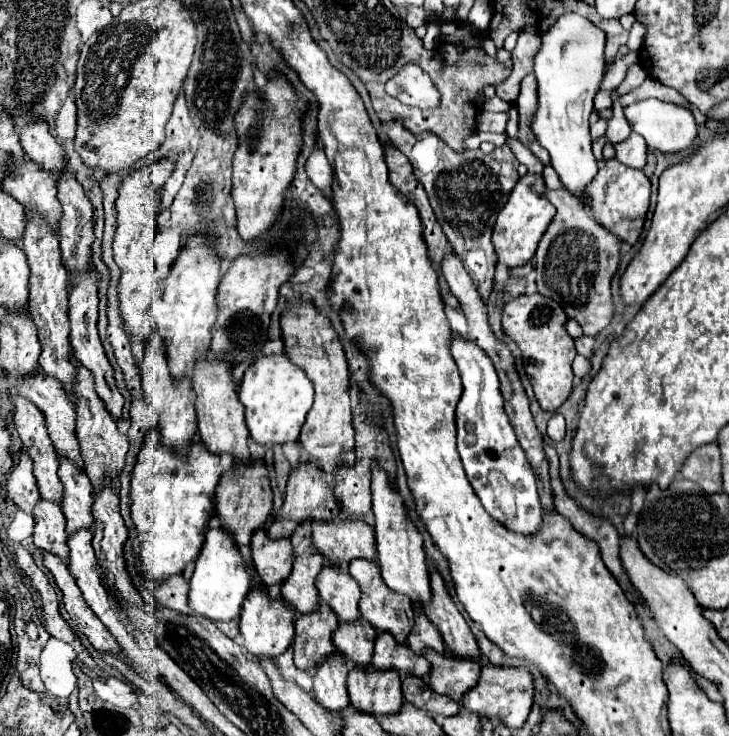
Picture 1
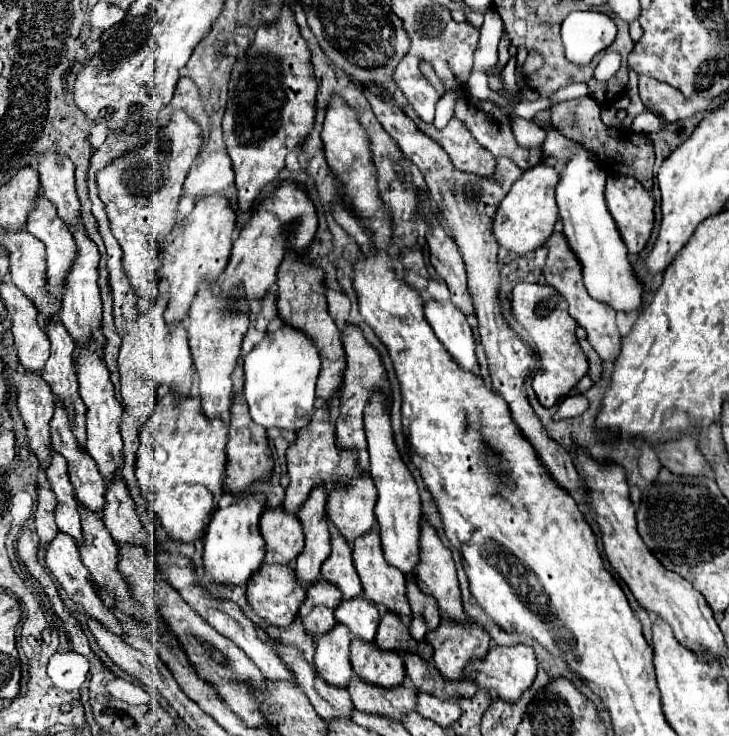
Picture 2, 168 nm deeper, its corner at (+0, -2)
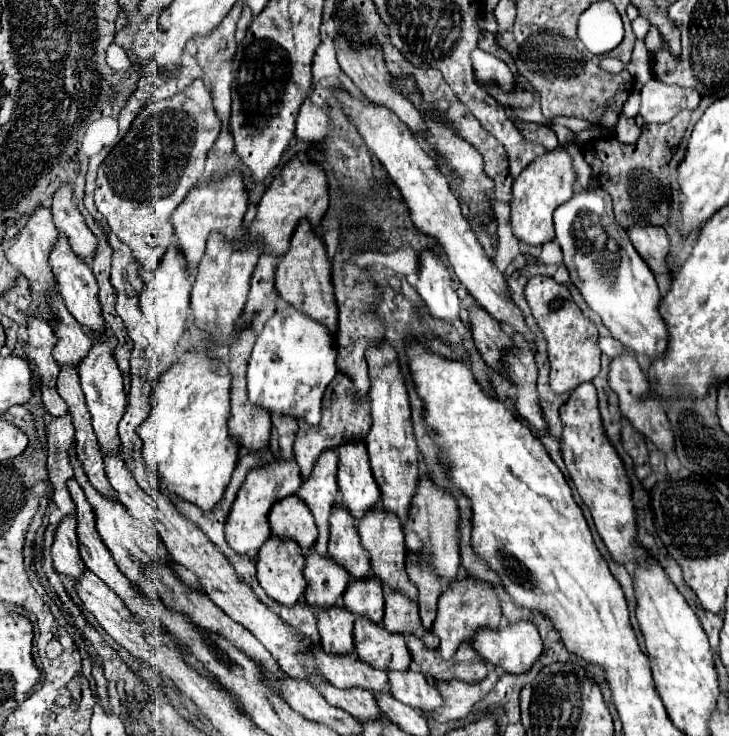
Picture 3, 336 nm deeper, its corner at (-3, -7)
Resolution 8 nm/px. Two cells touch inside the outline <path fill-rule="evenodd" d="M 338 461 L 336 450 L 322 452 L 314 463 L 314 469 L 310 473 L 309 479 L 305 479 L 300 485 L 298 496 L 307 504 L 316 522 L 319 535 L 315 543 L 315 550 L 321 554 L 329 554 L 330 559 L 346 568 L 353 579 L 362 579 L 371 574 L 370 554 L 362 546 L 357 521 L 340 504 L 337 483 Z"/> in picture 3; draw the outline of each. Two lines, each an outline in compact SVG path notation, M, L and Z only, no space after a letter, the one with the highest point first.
M336 450L322 452L314 463L309 479L305 479L298 489L298 496L307 504L314 516L319 532L315 550L321 554L328 553L328 520L335 503L340 502L337 483L338 461Z
M340 502L329 516L328 553L330 559L346 568L353 579L371 574L370 554L363 548L357 521Z

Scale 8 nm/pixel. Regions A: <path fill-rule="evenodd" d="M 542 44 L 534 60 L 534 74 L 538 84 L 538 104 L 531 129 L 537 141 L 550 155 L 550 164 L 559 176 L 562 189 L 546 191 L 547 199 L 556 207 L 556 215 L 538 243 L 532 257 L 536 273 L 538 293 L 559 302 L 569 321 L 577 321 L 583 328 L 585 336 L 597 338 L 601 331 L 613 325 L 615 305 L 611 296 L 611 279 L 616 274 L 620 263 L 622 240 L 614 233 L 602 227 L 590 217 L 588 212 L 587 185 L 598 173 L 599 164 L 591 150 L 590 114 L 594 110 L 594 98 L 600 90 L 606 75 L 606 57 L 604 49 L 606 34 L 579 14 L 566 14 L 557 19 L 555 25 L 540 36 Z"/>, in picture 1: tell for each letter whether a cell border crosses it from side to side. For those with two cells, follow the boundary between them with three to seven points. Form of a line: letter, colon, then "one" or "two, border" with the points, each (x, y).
A: two, border (562, 188), (572, 194), (586, 207)

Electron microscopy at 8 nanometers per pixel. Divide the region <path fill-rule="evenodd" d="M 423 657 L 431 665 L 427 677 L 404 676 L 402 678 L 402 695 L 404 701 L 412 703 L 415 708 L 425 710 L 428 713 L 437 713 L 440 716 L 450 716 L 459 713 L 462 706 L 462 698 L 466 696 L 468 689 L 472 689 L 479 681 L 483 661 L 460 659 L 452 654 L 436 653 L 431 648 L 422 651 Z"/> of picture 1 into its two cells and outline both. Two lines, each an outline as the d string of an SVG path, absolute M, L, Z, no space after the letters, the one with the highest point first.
M431 648L422 651L423 657L431 665L427 682L429 687L439 695L462 700L468 689L472 689L479 681L483 661L460 659L452 654L436 653Z
M404 676L402 695L404 701L412 703L415 708L440 716L455 715L463 708L462 700L452 700L452 697L435 693L429 687L427 677Z

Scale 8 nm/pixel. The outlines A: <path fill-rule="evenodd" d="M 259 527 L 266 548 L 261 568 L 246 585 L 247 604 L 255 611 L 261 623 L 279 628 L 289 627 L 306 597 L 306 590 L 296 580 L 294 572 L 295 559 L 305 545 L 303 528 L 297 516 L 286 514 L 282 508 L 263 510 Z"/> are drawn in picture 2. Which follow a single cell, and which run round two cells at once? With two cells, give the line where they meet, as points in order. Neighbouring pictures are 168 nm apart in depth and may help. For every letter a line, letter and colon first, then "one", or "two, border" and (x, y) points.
A: two, border (263, 564), (279, 564), (293, 568)

